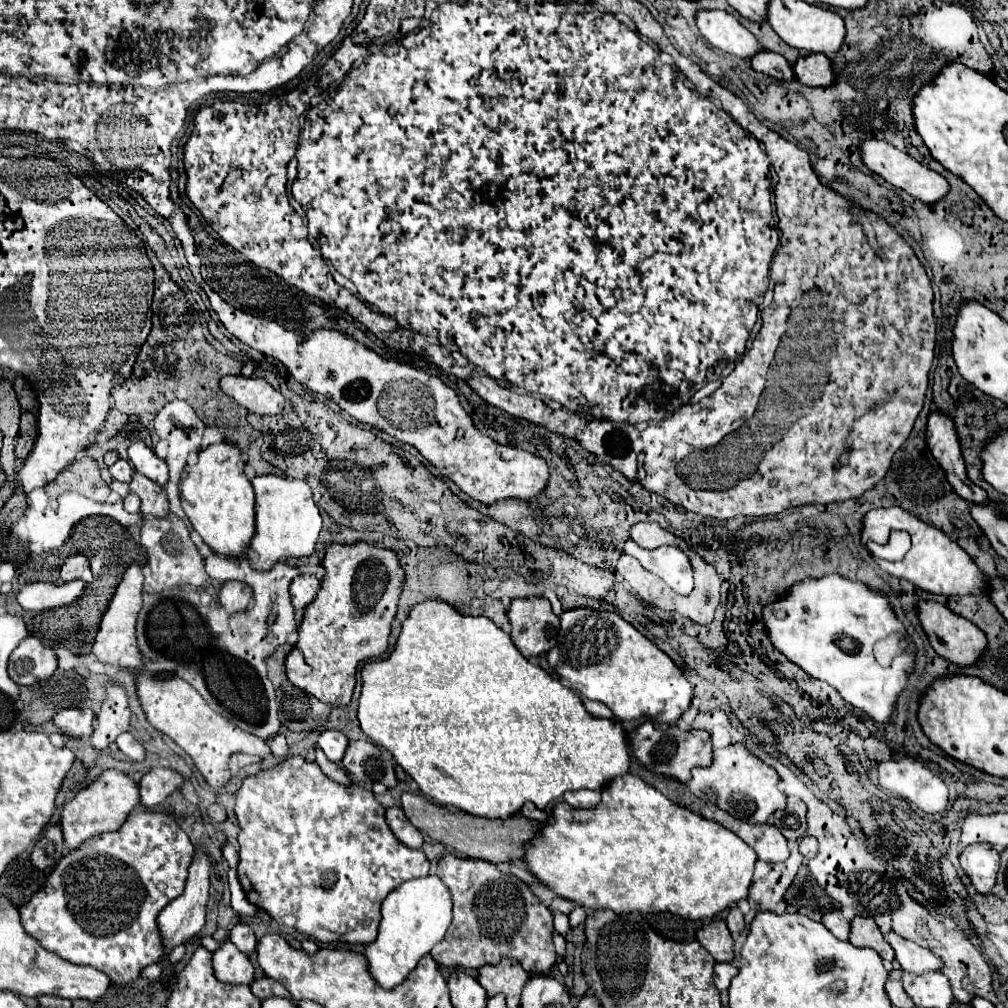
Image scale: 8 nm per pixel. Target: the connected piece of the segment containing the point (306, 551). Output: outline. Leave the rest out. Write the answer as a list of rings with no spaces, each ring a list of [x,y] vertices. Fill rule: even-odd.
[[[260,475],[252,479],[252,487],[256,493],[256,529],[250,541],[250,551],[256,553],[256,559],[248,557],[250,567],[256,571],[270,571],[278,561],[312,555],[322,529],[322,517],[308,483],[280,475]]]

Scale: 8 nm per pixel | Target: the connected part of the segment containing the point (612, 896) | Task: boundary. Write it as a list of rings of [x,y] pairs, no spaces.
[[[624,775],[614,779],[604,791],[602,791],[602,801],[592,807],[592,809],[576,809],[568,803],[558,803],[554,807],[554,823],[544,825],[542,835],[538,835],[538,839],[534,839],[534,843],[530,843],[530,847],[526,849],[526,863],[530,865],[532,873],[540,879],[542,885],[546,885],[548,889],[552,889],[554,893],[558,893],[560,897],[572,899],[576,905],[588,907],[588,909],[612,909],[616,913],[630,913],[630,911],[642,911],[642,913],[674,913],[680,915],[684,919],[692,919],[692,921],[700,921],[700,919],[712,919],[714,915],[718,915],[720,911],[732,907],[734,903],[738,903],[740,899],[748,897],[748,889],[752,885],[752,873],[754,873],[754,863],[756,863],[756,853],[752,851],[752,847],[748,847],[740,837],[736,837],[732,831],[728,831],[726,827],[704,819],[702,815],[680,807],[676,803],[672,803],[670,799],[666,799],[660,791],[656,791],[654,787],[650,787],[648,783],[644,783],[640,777],[634,775]]]

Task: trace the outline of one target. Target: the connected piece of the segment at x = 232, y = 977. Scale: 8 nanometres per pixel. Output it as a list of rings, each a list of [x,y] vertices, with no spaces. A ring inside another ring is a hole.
[[[224,941],[214,953],[212,953],[212,965],[214,975],[222,983],[246,983],[250,985],[254,979],[254,967],[250,959],[234,947],[234,943]]]

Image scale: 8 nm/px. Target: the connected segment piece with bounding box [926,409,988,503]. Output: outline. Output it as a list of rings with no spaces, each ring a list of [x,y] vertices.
[[[932,409],[928,415],[926,447],[930,449],[934,459],[940,463],[940,467],[946,471],[950,485],[962,499],[966,499],[966,501],[974,499],[976,503],[988,503],[986,491],[980,489],[978,485],[974,485],[966,475],[954,421],[938,409]]]

